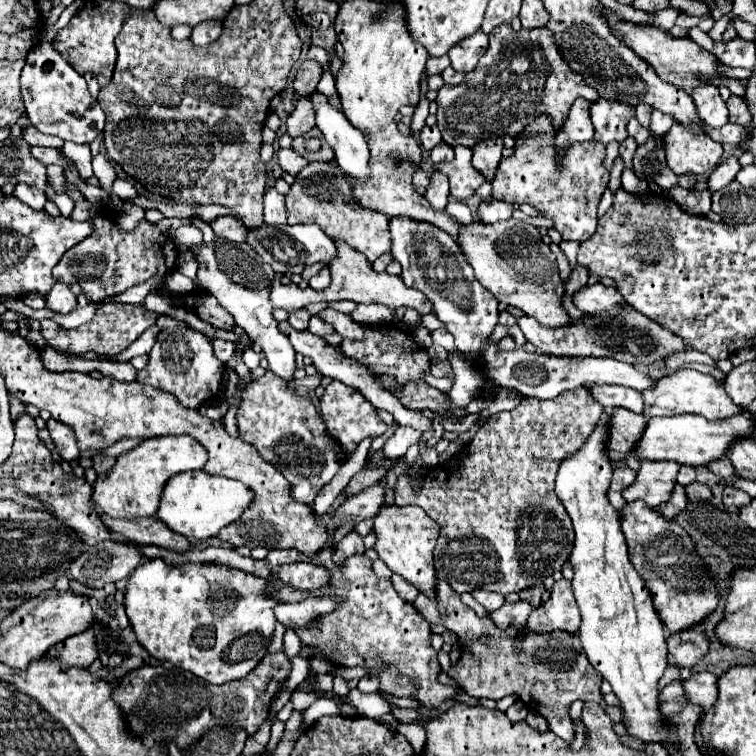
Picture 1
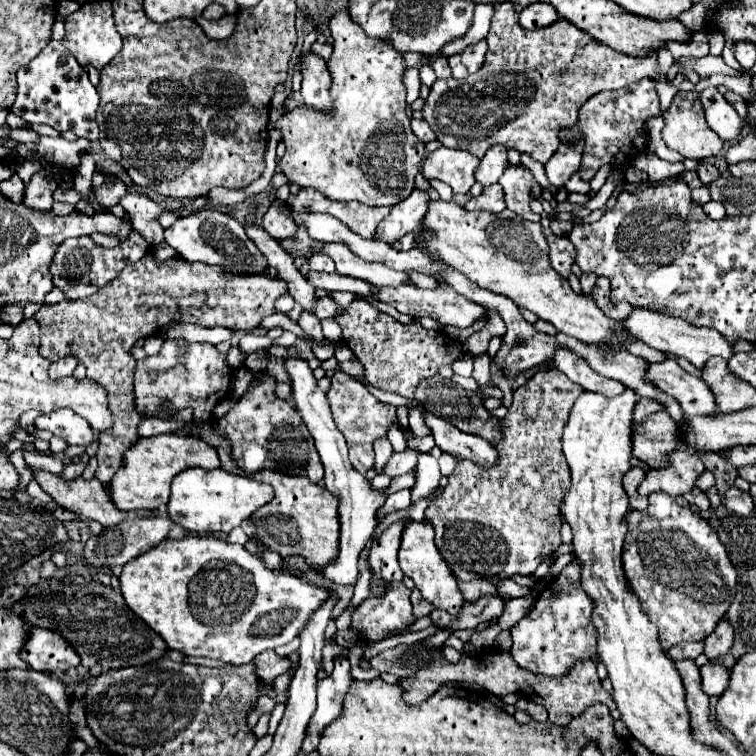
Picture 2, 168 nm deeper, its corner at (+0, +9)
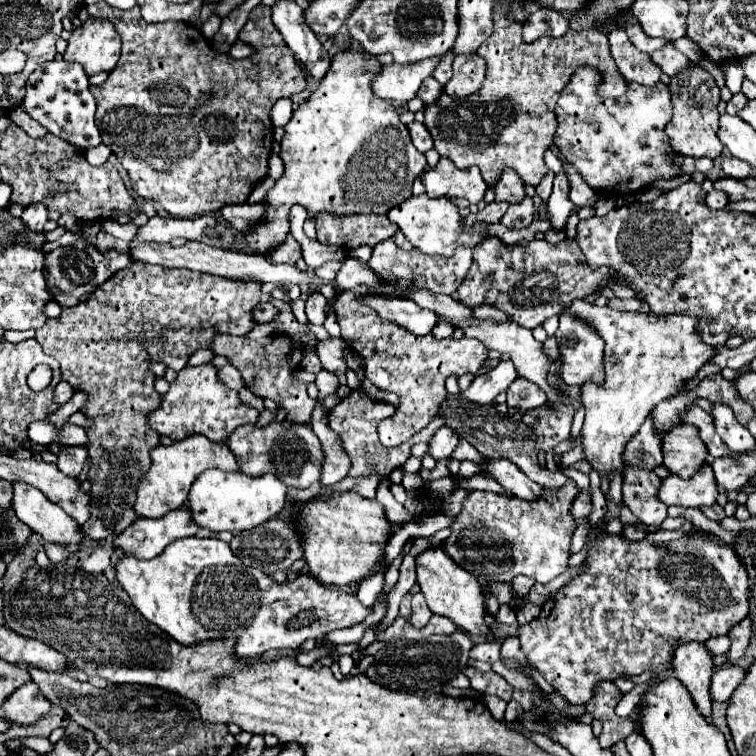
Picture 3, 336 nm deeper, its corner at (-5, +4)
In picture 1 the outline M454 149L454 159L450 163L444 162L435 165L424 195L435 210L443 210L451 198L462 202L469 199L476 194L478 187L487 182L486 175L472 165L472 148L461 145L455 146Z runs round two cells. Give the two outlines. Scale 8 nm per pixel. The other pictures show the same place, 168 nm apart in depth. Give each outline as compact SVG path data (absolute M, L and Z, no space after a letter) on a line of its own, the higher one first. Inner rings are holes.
M461 145L454 149L454 159L450 163L438 163L435 167L449 177L451 198L463 202L475 195L478 187L487 182L487 178L473 167L472 148Z
M436 167L432 174L424 196L433 209L443 210L451 199L449 177Z

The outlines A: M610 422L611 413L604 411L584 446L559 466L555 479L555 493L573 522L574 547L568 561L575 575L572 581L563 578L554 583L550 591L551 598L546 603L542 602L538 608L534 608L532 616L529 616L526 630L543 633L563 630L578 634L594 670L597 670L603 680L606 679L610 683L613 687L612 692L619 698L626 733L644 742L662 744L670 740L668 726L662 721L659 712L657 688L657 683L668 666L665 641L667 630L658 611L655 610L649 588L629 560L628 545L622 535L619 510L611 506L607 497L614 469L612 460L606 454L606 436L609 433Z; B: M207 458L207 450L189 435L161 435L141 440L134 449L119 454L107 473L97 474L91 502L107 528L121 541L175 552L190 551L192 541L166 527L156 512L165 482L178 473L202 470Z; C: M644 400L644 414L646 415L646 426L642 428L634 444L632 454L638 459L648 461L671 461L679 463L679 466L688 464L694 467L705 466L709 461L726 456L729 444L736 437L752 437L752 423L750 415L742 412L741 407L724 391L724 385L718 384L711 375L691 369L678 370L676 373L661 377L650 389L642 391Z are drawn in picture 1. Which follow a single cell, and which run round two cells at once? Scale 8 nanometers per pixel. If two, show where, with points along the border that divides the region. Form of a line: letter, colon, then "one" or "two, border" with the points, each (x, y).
A: two, border (570, 581), (580, 617), (578, 633)
B: two, border (101, 513), (120, 518), (155, 516)
C: two, border (741, 412), (716, 420), (709, 420), (693, 413), (653, 415), (647, 419)

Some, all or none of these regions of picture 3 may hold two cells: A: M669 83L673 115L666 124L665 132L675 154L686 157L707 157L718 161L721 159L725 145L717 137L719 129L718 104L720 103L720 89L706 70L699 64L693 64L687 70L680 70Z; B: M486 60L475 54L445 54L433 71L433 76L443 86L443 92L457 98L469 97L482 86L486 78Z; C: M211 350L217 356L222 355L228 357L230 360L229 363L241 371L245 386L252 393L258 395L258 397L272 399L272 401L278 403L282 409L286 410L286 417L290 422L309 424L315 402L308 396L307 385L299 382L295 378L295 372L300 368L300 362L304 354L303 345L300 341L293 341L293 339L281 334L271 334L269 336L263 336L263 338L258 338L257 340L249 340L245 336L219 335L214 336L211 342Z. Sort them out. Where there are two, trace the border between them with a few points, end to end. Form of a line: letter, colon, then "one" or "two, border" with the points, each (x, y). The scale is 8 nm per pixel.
A: one
B: two, border (454, 55), (451, 62), (452, 75), (443, 86)
C: one

